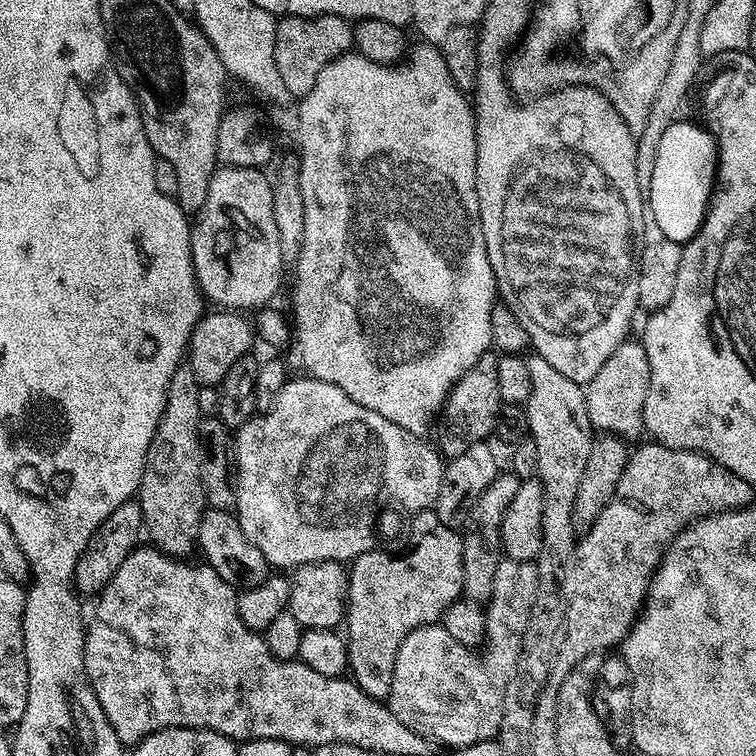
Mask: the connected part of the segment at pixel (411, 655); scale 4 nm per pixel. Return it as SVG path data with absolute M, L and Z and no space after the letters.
M439 623L424 624L418 630L406 634L402 646L398 646L398 654L394 658L394 678L390 682L386 703L398 722L410 726L414 734L422 734L433 745L445 744L448 748L459 750L493 739L502 722L502 698L516 669L519 653L519 643L509 647L509 641L499 634L489 635L482 650L477 650L462 646L462 642L450 638L448 631Z

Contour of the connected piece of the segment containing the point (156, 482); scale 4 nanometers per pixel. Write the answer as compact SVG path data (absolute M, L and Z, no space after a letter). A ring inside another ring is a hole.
M177 366L170 378L170 386L166 390L166 402L162 410L162 418L156 427L152 445L156 449L153 456L147 456L147 463L142 472L142 482L138 493L138 503L143 520L143 531L153 545L168 556L177 558L191 557L193 548L197 547L196 535L202 514L206 511L204 491L202 490L202 458L204 449L200 434L202 419L198 410L198 390L202 387L196 380L192 369L187 366Z

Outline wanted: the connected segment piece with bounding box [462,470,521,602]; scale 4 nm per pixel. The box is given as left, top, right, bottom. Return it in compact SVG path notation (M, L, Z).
M502 470L478 494L470 514L466 517L462 529L462 574L464 575L463 595L467 599L477 602L488 602L494 590L494 570L499 566L504 556L502 546L502 518L506 514L506 506L510 506L510 501L514 499L514 494L518 494L518 486L521 480L510 470Z

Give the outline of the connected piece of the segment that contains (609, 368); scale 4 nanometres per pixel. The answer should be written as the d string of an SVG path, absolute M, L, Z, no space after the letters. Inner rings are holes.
M635 338L623 340L618 350L614 350L614 354L606 358L602 370L594 374L594 378L588 381L584 389L586 408L593 429L600 434L618 436L625 442L639 441L645 435L644 407L649 386L650 362L646 358L643 343Z

